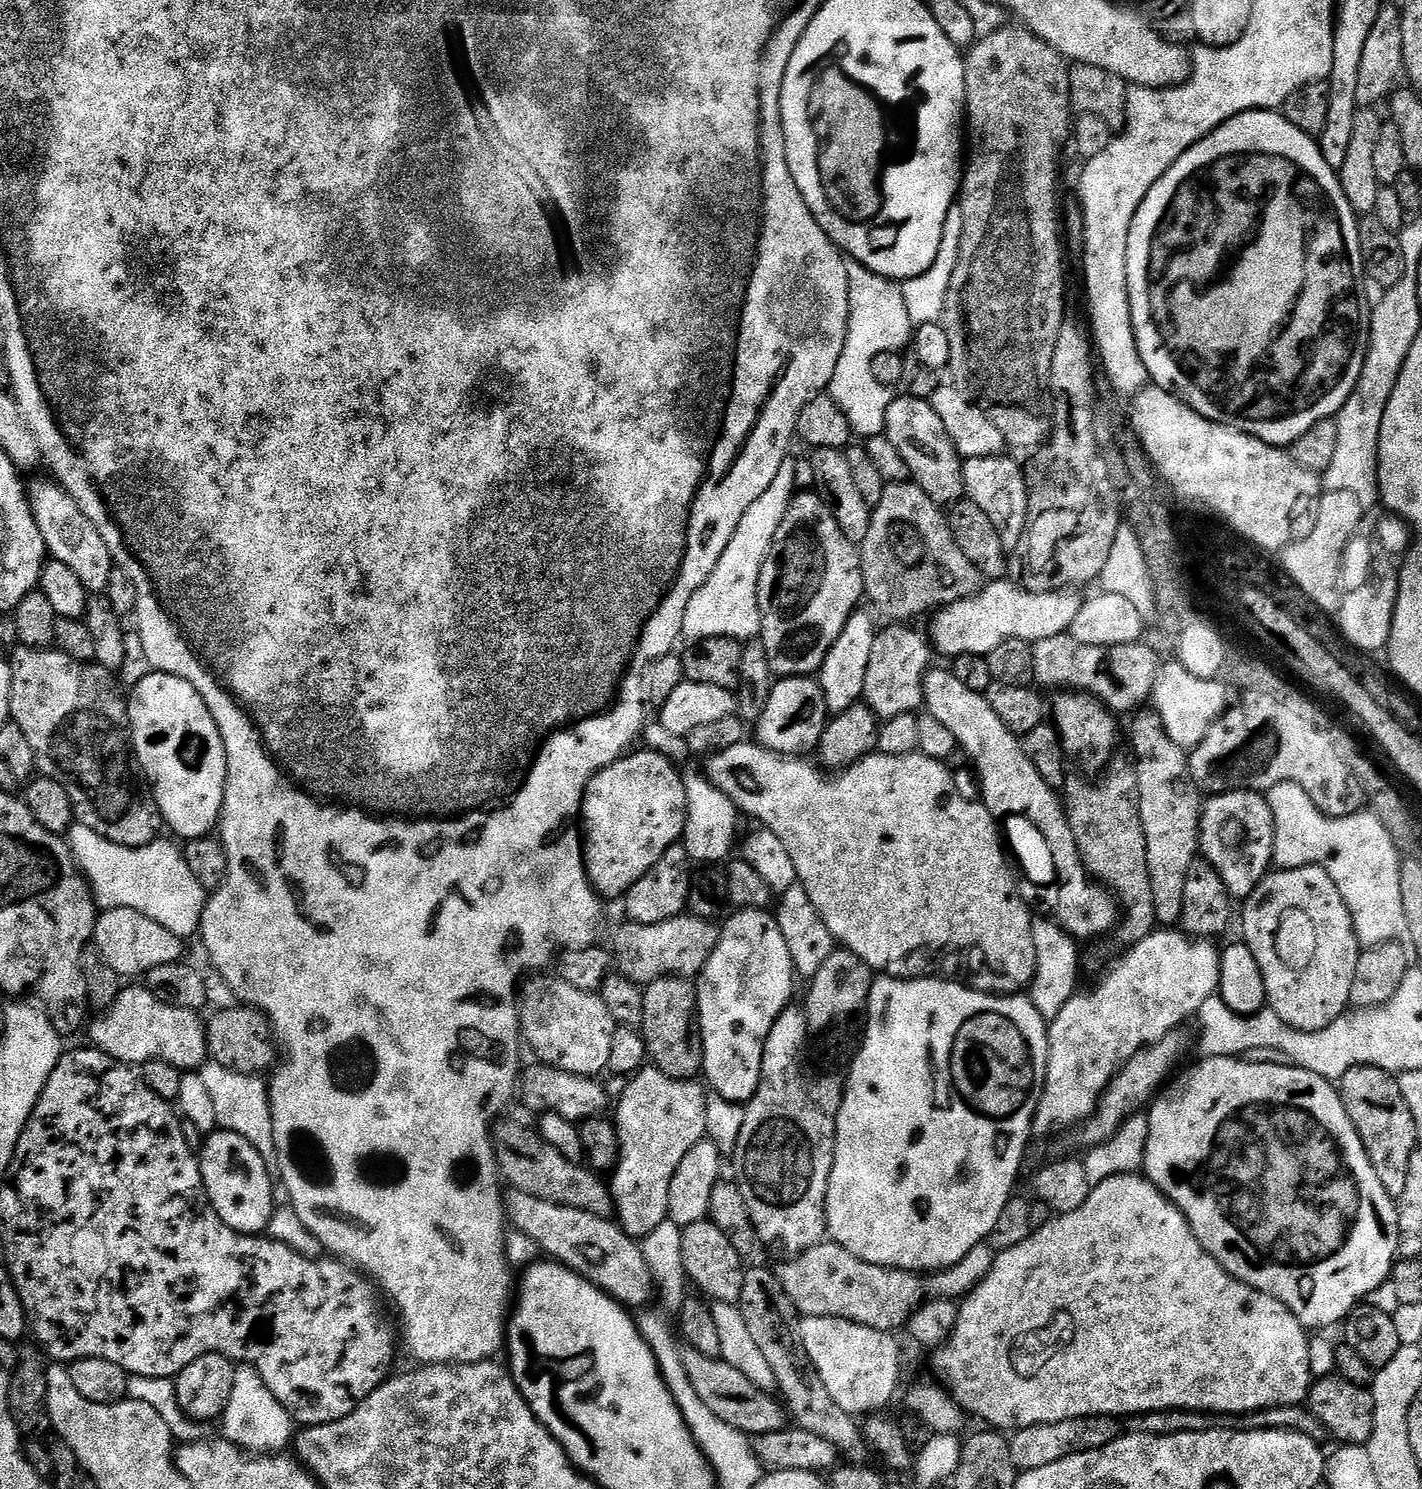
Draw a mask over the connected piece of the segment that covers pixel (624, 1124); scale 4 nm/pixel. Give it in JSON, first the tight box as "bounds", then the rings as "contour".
{"bounds":[610,1066,708,1237],"contour":[[[655,1066],[641,1068],[625,1083],[628,1085],[620,1096],[620,1105],[616,1108],[616,1116],[614,1115],[616,1133],[620,1139],[620,1161],[611,1173],[610,1191],[615,1219],[630,1237],[646,1237],[650,1230],[658,1230],[658,1226],[662,1226],[662,1222],[668,1219],[670,1182],[674,1178],[674,1170],[678,1170],[682,1158],[686,1158],[686,1154],[690,1154],[690,1150],[694,1150],[694,1146],[707,1137],[708,1097],[705,1085],[696,1083],[700,1082],[692,1078],[670,1078],[661,1068]]]}

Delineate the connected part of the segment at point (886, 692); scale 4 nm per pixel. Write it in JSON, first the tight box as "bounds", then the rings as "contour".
{"bounds":[863,626,930,721],"contour":[[[888,626],[885,630],[877,631],[876,641],[870,650],[870,666],[866,666],[866,682],[864,683],[863,703],[867,704],[881,721],[894,718],[898,714],[915,713],[916,707],[924,704],[924,675],[930,671],[928,652],[930,644],[922,635],[911,632],[908,626]]]}

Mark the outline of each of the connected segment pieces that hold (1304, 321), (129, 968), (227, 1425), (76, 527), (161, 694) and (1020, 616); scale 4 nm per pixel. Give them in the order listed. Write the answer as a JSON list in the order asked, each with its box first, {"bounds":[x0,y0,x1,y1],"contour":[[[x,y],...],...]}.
[{"bounds":[1126,111,1366,420],"contour":[[[1279,111],[1239,112],[1190,146],[1190,150],[1186,150],[1186,154],[1182,154],[1178,162],[1158,178],[1142,206],[1138,206],[1126,246],[1126,282],[1133,334],[1142,362],[1153,377],[1160,376],[1159,387],[1196,387],[1198,391],[1221,400],[1226,411],[1244,420],[1280,420],[1283,416],[1296,416],[1314,407],[1323,396],[1328,396],[1333,409],[1340,409],[1350,398],[1362,374],[1366,351],[1366,324],[1360,321],[1360,304],[1352,293],[1362,281],[1364,270],[1359,229],[1358,214],[1342,190],[1337,169],[1322,158],[1319,143],[1309,133],[1298,130],[1298,126],[1291,124]]]},{"bounds":[94,908,177,978],"contour":[[[109,908],[97,915],[94,933],[95,955],[121,978],[143,977],[151,968],[173,963],[177,959],[177,949],[159,946],[162,940],[174,940],[174,937],[171,932],[146,918],[146,914],[138,914],[138,910],[133,908]]]},{"bounds":[222,1362,294,1454],"contour":[[[244,1362],[239,1365],[234,1374],[234,1390],[230,1390],[230,1404],[224,1412],[232,1412],[232,1420],[222,1420],[222,1436],[227,1440],[232,1436],[230,1443],[237,1444],[245,1452],[253,1454],[280,1454],[284,1448],[293,1443],[294,1421],[292,1415],[285,1410],[282,1402],[269,1390],[264,1377]]]},{"bounds":[26,479,114,593],"contour":[[[51,479],[48,480],[36,480],[32,485],[29,483],[26,488],[28,504],[32,507],[34,522],[38,524],[38,530],[44,539],[44,547],[47,555],[51,557],[51,559],[70,566],[70,570],[74,570],[74,574],[78,574],[82,586],[84,589],[87,589],[89,593],[107,593],[110,588],[108,583],[112,580],[112,564],[114,564],[114,558],[110,554],[110,550],[106,550],[106,542],[102,542],[102,534],[89,522],[86,514],[82,514],[78,502],[74,502],[72,495],[64,491],[59,483],[53,482]]]},{"bounds":[126,670,228,842],"contour":[[[155,670],[147,674],[126,700],[135,763],[150,785],[167,831],[169,828],[173,837],[181,836],[184,842],[205,839],[208,831],[219,825],[224,805],[228,769],[224,743],[208,707],[190,682]]]},{"bounds":[929,586,1084,658],"contour":[[[1006,586],[1002,590],[981,589],[978,595],[962,599],[950,607],[940,609],[932,617],[929,641],[947,658],[974,654],[987,657],[1002,642],[1010,640],[1026,641],[1029,644],[1065,635],[1072,627],[1081,610],[1084,598],[1074,590],[1054,590],[1052,592],[1026,592],[1016,586]]]}]

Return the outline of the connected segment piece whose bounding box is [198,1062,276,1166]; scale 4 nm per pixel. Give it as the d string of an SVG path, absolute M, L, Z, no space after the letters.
M215 1062L205 1063L204 1067L199 1069L198 1075L204 1084L206 1094L212 1100L217 1125L225 1132L242 1134L242 1138L246 1138L246 1142L250 1142L254 1146L254 1150L258 1150L258 1154L262 1154L266 1163L270 1166L275 1165L276 1147L274 1146L274 1130L272 1129L272 1105L266 1099L265 1085L263 1083L260 1085L256 1081L259 1079L255 1075L247 1072L235 1072Z

